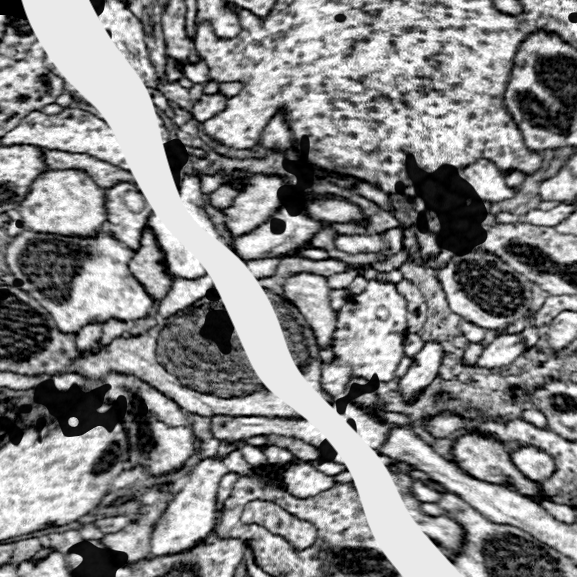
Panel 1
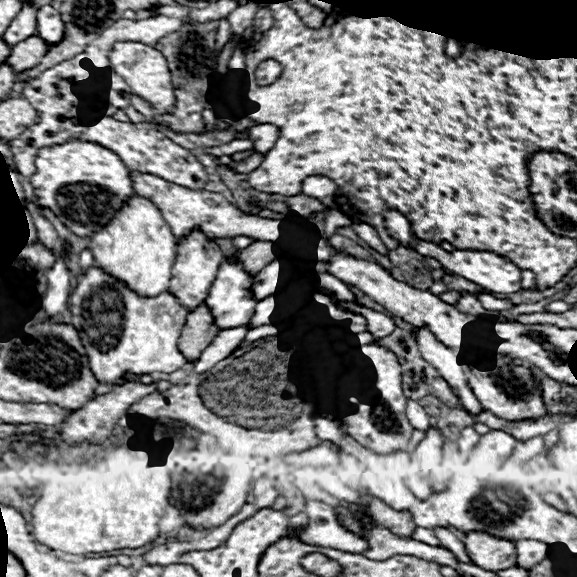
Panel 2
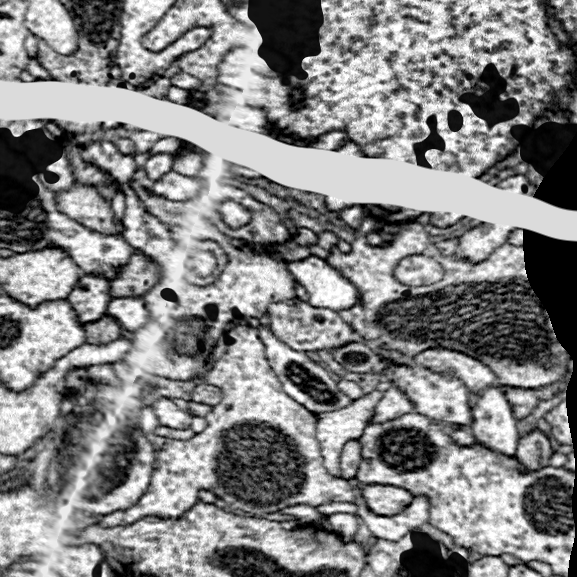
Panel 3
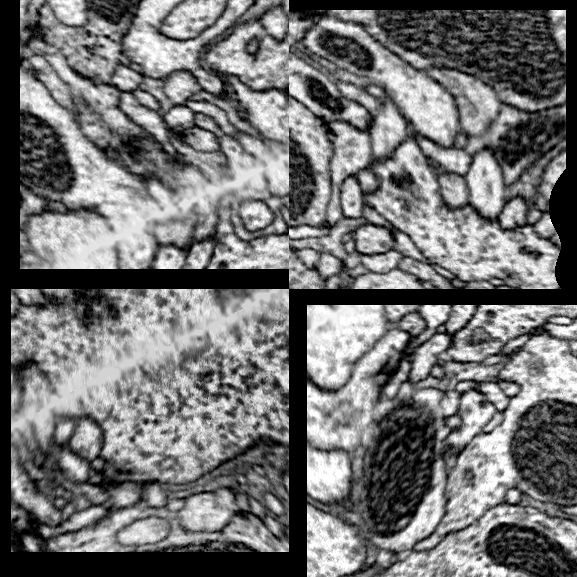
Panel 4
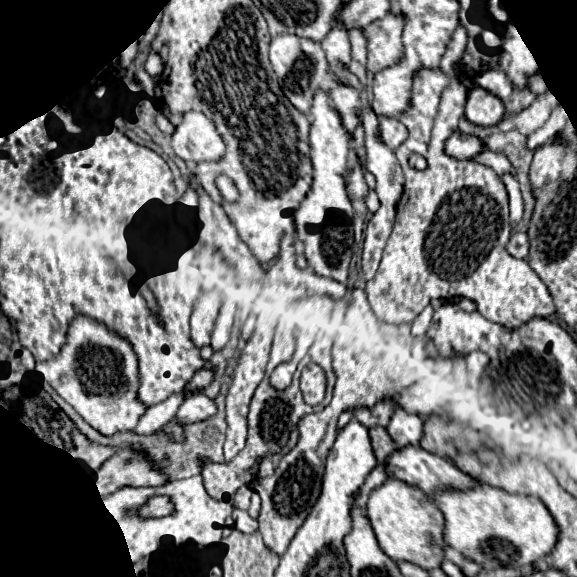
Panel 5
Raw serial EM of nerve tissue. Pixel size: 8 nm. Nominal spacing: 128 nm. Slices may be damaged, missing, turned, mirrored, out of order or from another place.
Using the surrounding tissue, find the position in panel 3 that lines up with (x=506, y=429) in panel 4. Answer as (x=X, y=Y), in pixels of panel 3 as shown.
(x=203, y=444)

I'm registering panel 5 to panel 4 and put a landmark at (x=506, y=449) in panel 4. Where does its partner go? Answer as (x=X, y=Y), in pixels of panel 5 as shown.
(x=474, y=278)

